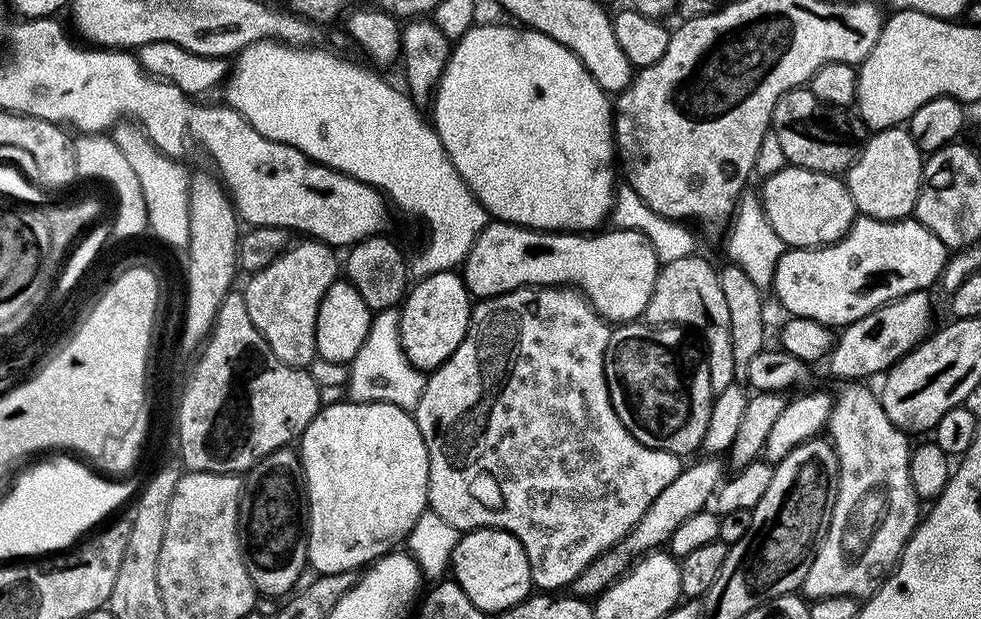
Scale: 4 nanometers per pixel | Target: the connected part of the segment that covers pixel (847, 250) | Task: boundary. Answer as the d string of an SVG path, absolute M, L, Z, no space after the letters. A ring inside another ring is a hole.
M857 215L856 221L850 226L848 233L838 242L825 244L822 248L788 248L785 250L776 263L770 292L776 295L777 302L788 311L787 315L789 317L800 316L804 320L813 320L819 324L825 324L827 328L833 330L843 330L850 322L858 322L858 318L866 318L866 314L878 310L884 304L894 302L906 294L931 289L931 284L935 285L939 281L941 273L944 272L944 267L948 265L949 255L950 249L942 242L938 242L938 238L934 238L934 234L930 234L930 230L926 230L926 226L922 226L914 218L907 220L875 220L869 216Z

